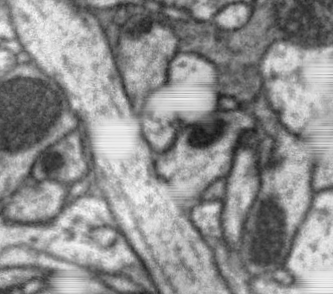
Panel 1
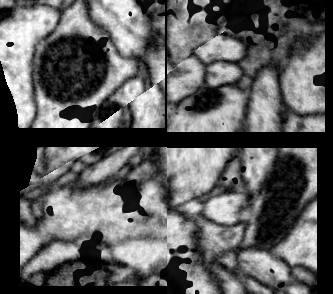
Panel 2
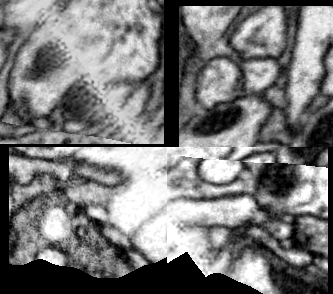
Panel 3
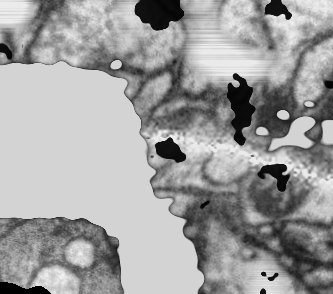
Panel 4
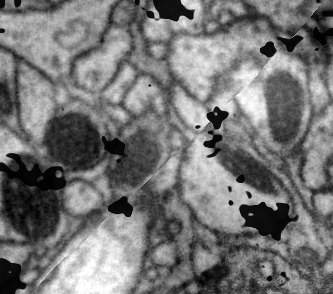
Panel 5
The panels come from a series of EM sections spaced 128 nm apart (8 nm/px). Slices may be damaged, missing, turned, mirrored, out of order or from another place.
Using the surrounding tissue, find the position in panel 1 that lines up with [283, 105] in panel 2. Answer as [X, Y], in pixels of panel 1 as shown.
[272, 130]

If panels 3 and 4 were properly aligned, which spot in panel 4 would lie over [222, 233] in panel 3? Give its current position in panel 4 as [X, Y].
[214, 236]

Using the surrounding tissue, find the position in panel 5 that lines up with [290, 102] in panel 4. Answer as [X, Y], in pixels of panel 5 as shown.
[56, 125]

